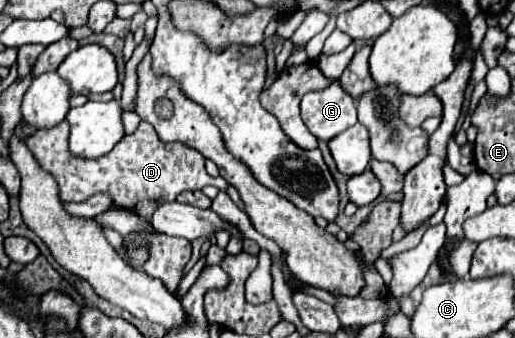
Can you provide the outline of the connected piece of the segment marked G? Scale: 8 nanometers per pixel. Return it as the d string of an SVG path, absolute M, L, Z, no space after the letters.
M338 81L324 91L306 93L300 107L304 125L322 141L330 141L356 123L356 105Z

